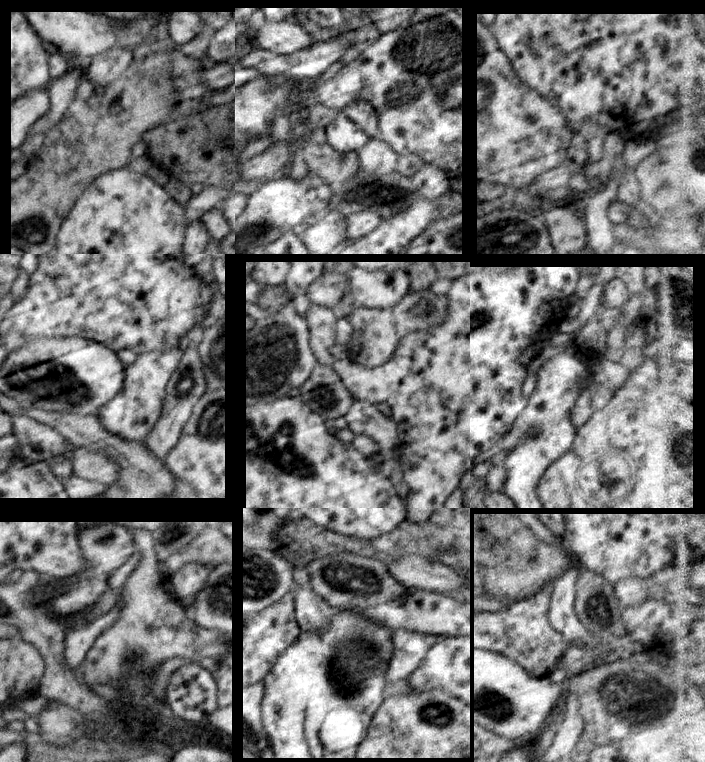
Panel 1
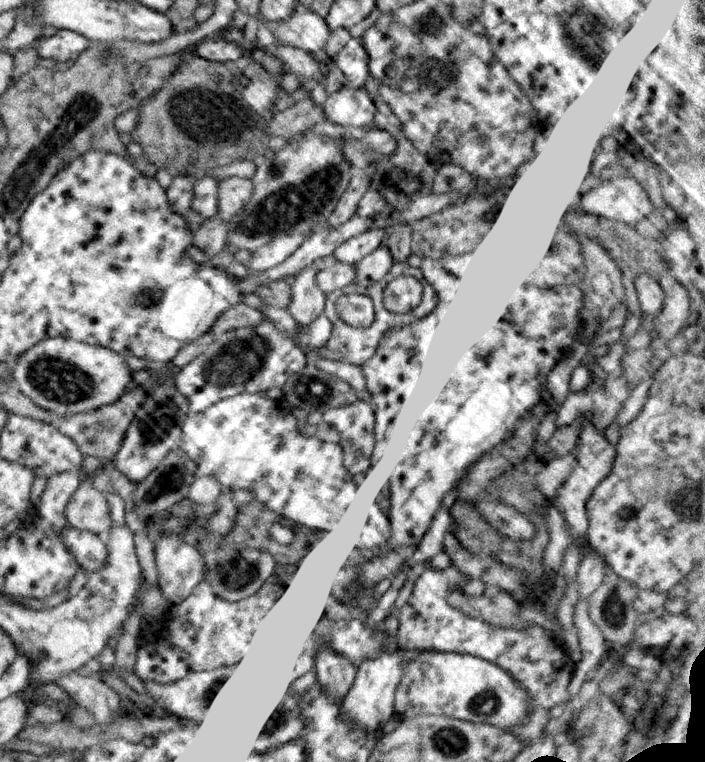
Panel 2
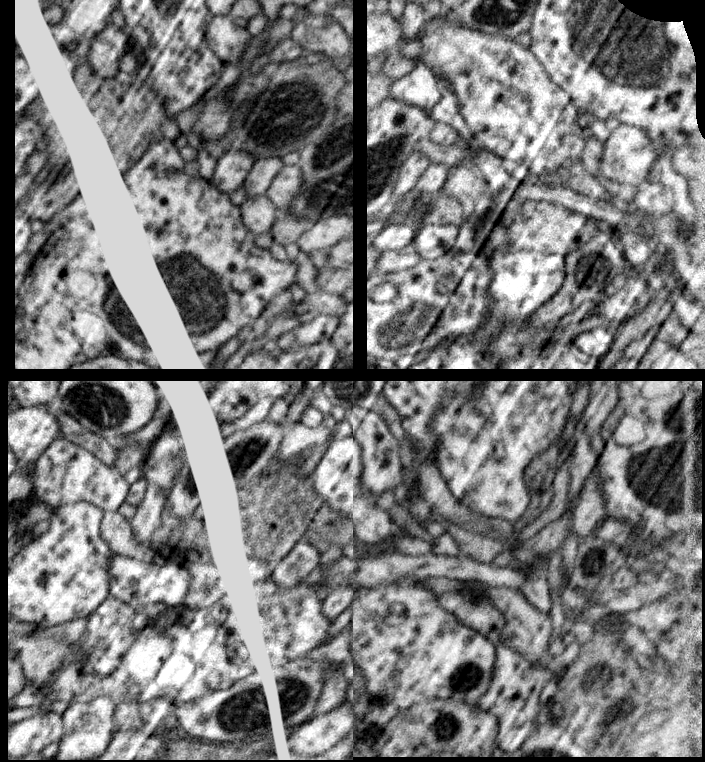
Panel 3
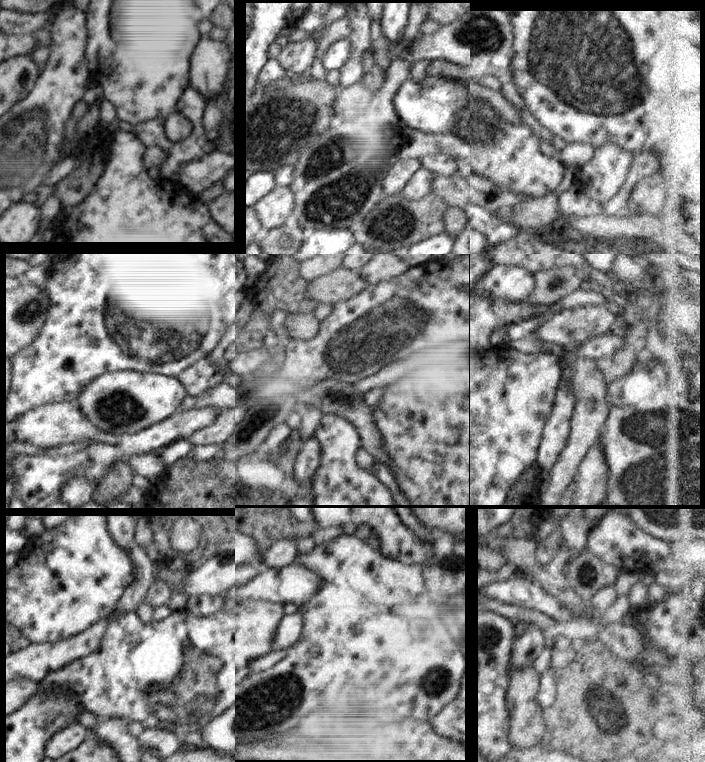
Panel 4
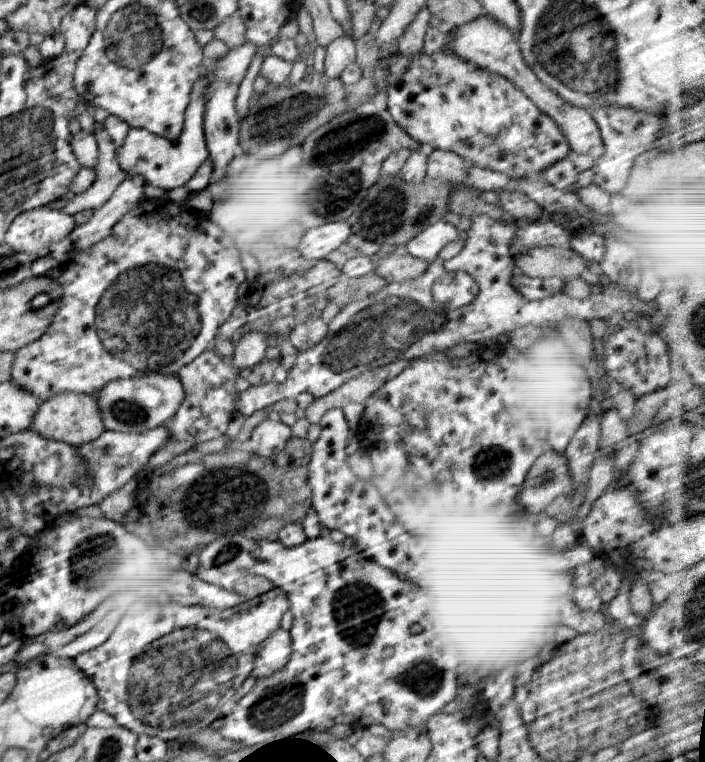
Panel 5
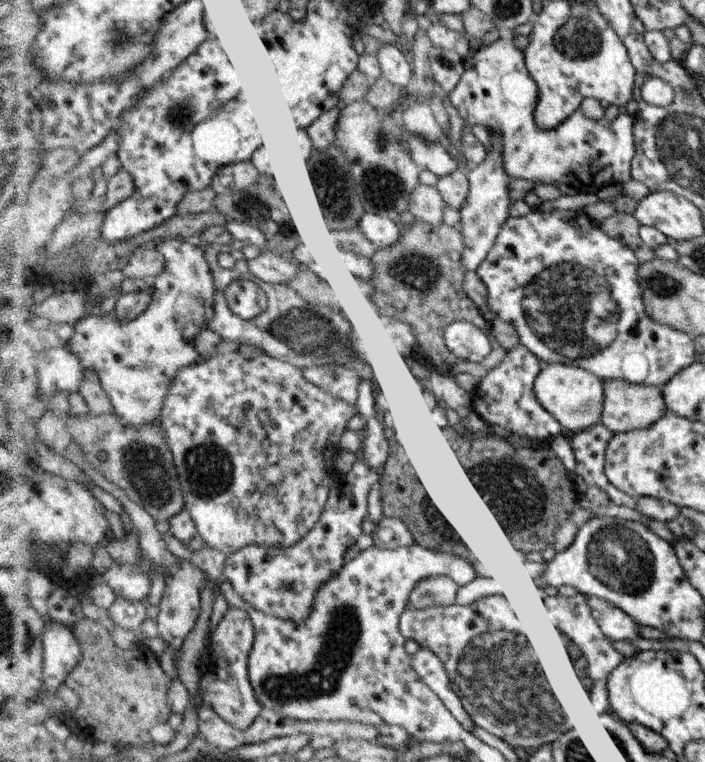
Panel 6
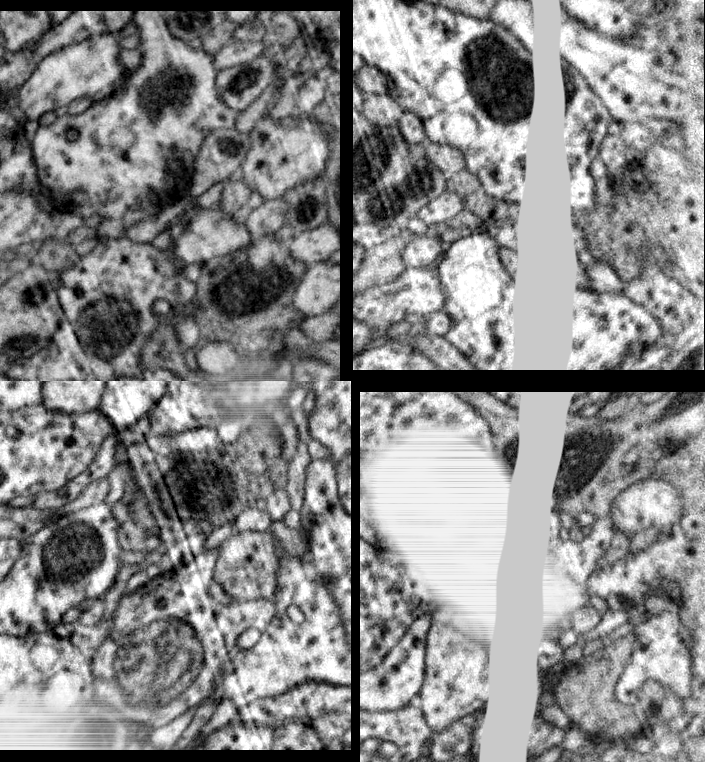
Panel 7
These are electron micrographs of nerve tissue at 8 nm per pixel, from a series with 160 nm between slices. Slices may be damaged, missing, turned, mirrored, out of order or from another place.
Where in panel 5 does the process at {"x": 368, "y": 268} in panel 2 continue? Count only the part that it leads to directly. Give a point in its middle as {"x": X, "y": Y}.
{"x": 427, "y": 246}

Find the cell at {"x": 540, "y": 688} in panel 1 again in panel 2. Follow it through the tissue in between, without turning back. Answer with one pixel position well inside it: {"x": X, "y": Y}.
{"x": 464, "y": 687}

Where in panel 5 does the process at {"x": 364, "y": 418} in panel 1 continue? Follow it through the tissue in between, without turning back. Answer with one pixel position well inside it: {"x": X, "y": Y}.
{"x": 345, "y": 503}

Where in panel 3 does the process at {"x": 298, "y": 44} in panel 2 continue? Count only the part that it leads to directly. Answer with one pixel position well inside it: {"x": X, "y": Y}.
{"x": 381, "y": 33}

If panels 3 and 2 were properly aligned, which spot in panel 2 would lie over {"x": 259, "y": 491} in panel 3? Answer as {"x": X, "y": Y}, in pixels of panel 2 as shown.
{"x": 211, "y": 489}

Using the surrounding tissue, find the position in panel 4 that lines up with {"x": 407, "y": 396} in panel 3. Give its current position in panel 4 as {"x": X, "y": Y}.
{"x": 388, "y": 406}

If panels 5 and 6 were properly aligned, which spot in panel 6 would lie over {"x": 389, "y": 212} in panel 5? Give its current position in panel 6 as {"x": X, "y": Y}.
{"x": 327, "y": 206}

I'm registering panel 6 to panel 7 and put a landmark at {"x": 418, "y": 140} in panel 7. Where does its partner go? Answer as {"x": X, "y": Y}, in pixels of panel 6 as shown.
{"x": 256, "y": 159}

